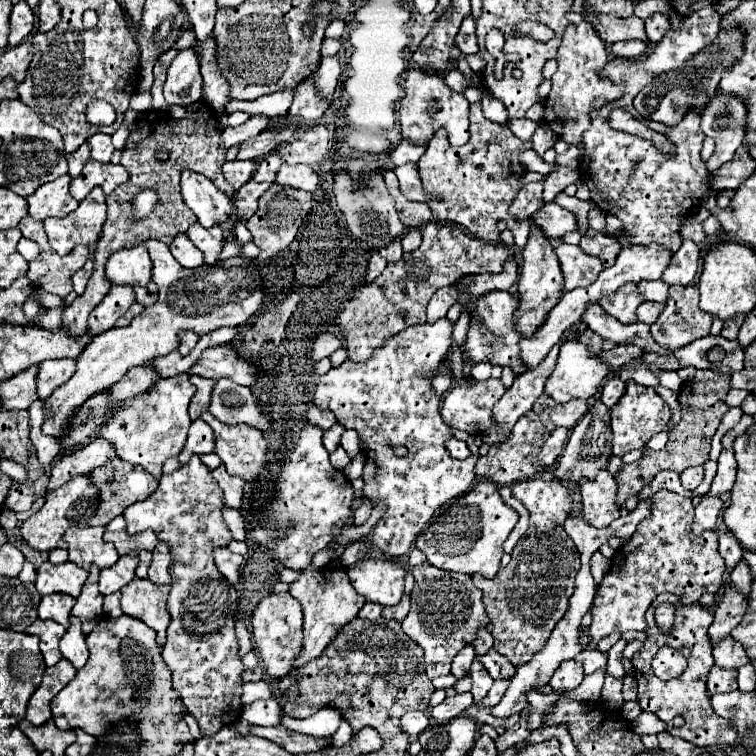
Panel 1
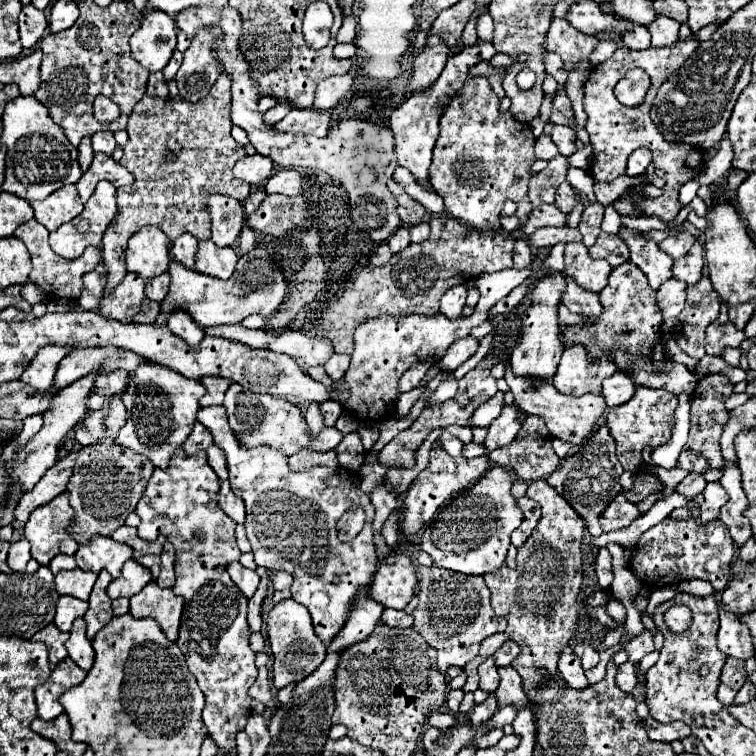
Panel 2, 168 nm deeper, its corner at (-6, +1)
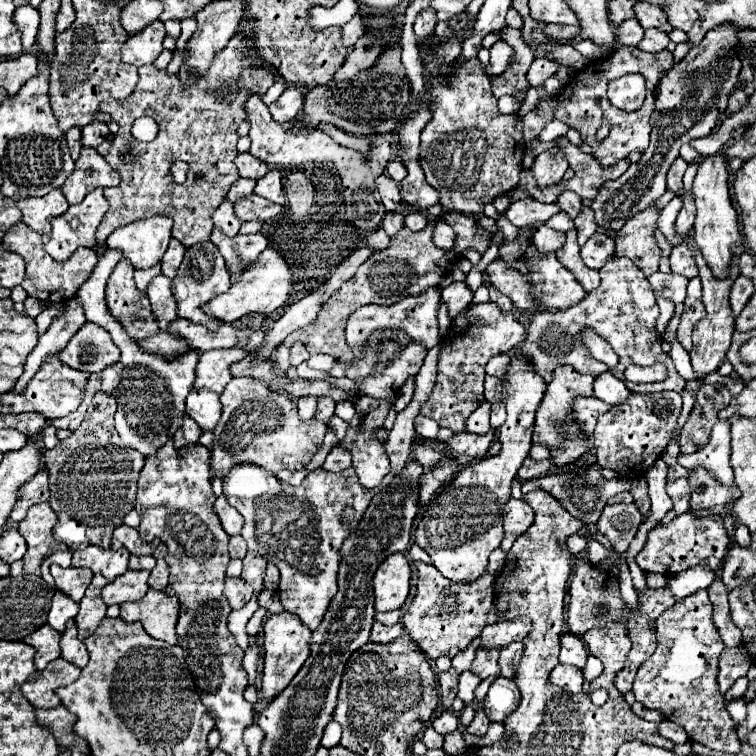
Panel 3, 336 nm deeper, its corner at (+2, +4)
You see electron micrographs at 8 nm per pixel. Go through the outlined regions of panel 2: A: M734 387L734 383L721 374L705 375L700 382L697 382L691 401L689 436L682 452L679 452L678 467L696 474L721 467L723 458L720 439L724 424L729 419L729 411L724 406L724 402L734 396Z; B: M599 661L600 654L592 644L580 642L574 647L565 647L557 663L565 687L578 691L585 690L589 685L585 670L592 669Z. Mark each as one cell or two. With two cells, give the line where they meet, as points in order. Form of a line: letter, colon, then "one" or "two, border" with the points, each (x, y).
A: one
B: two, border (571, 647), (571, 651), (579, 659), (580, 666), (584, 670)

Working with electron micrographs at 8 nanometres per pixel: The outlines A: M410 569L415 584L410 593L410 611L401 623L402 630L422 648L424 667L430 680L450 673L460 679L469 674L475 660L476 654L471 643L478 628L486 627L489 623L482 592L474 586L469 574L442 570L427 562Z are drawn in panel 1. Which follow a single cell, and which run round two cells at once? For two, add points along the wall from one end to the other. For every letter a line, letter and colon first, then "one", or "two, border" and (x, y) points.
A: two, border (470, 645), (466, 645), (451, 660), (451, 672)

